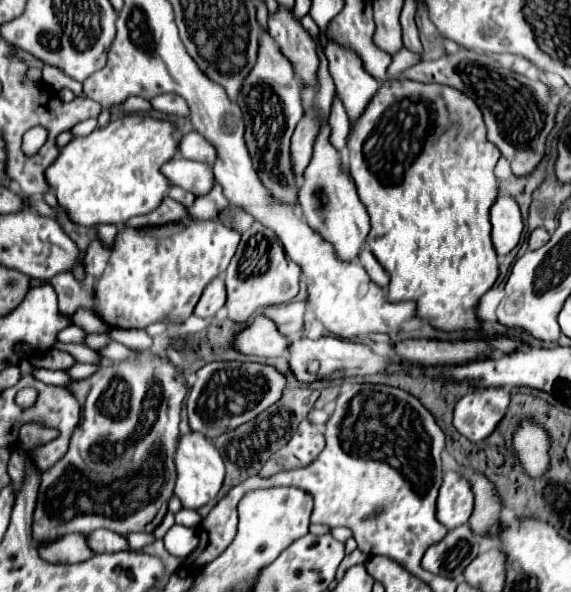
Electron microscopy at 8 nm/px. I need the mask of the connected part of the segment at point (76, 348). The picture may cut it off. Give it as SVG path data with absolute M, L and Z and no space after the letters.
M54 342L52 348L58 348L62 352L70 352L78 362L90 362L90 364L96 364L98 362L98 354L82 344L62 344L62 342Z

